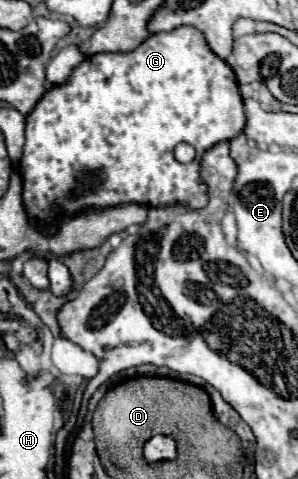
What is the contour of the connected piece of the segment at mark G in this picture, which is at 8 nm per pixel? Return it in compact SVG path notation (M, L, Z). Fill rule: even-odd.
M181 25L181 27L167 31L167 33L153 33L135 51L129 51L129 53L97 53L97 55L85 57L85 61L75 67L71 77L65 83L53 85L49 91L45 91L45 95L37 101L33 111L25 117L25 139L27 141L25 141L23 157L19 161L19 173L23 179L23 205L25 205L27 217L31 223L37 225L37 229L43 235L55 235L61 217L69 217L69 215L75 217L75 215L81 215L85 211L119 207L119 205L127 205L127 203L149 205L149 207L185 205L191 211L203 209L203 207L207 207L209 191L207 191L207 185L203 183L201 173L199 173L201 159L203 159L207 149L211 149L213 145L217 145L221 141L235 139L237 135L243 133L243 129L245 129L245 111L243 111L243 99L241 99L241 93L237 87L235 73L223 59L219 59L209 49L203 33L193 25ZM177 143L189 143L195 147L197 155L191 163L183 165L175 159L173 149Z

